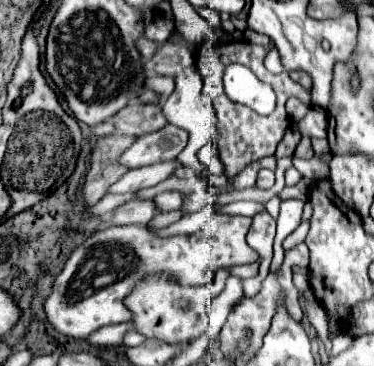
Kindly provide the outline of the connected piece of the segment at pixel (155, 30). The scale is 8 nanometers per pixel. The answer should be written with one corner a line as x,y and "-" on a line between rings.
158,17
158,19
154,19
154,21
146,27
144,37
154,39
154,41
168,41
168,35
170,35
172,29
174,29
174,21
172,21
172,19
162,19
162,17

